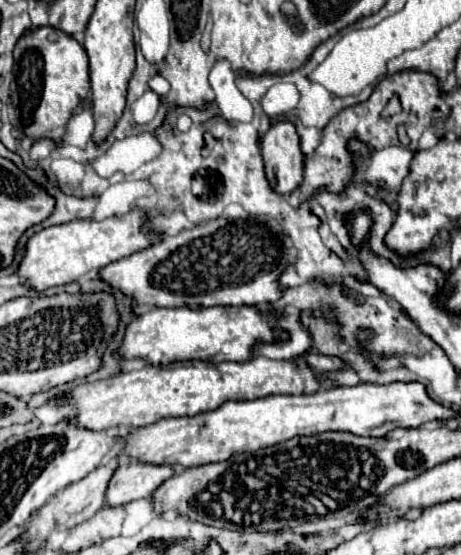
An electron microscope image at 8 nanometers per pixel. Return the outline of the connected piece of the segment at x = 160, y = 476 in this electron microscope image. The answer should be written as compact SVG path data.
M127 463L115 469L107 493L105 503L109 507L119 507L137 499L145 499L163 483L163 479L169 479L173 475L171 467L163 465L143 465L143 463Z

